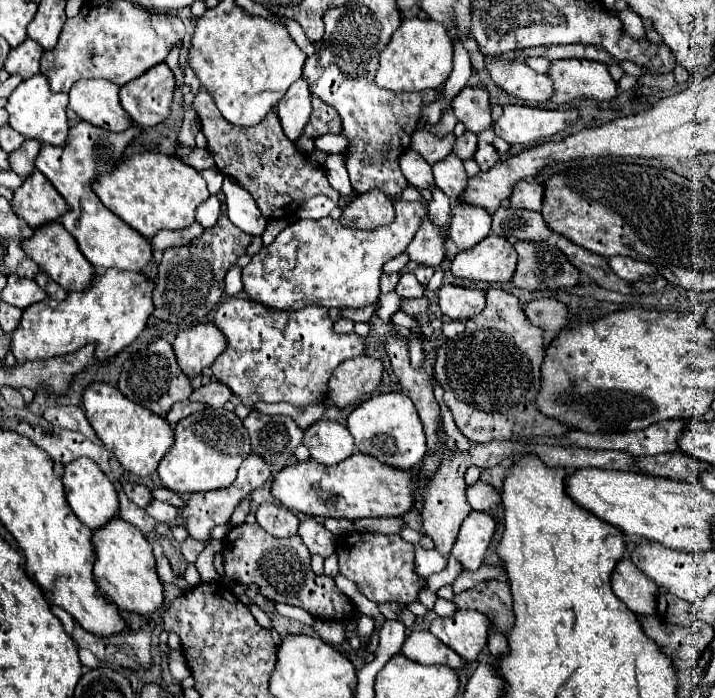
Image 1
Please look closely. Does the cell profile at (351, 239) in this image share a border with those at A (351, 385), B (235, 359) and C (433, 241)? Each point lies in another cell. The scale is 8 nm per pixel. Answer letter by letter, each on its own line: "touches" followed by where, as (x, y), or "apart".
A: apart
B: touches (286, 309)
C: touches (415, 233)

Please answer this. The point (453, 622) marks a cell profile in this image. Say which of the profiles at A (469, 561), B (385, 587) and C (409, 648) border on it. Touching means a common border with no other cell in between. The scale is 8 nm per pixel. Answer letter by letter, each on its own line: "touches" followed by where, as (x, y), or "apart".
A: apart
B: apart
C: touches (447, 646)

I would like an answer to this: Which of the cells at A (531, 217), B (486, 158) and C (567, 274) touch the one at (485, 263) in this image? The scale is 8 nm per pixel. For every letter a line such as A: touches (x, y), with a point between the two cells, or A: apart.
A: touches (502, 236)
B: apart
C: touches (516, 262)

